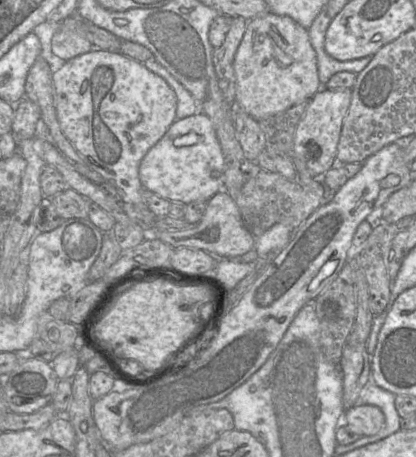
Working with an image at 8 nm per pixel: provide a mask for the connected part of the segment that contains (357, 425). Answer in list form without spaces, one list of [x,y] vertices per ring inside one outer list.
[[[357,403],[345,410],[343,422],[352,426],[359,436],[372,436],[384,426],[385,415],[378,406]]]

